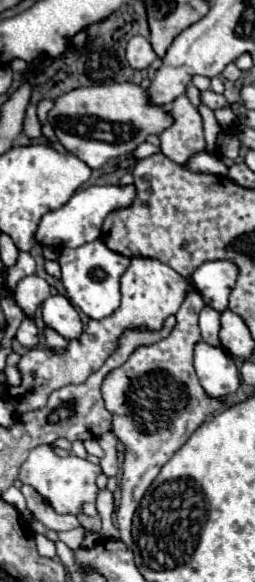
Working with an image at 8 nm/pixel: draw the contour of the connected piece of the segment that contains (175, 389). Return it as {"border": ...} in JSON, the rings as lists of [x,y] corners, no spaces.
{"border":[[[188,292],[184,304],[176,312],[178,324],[170,332],[170,336],[166,340],[160,340],[158,344],[148,346],[148,348],[138,348],[138,352],[134,352],[134,356],[130,356],[130,360],[122,368],[116,368],[114,372],[110,372],[110,376],[106,376],[106,380],[102,384],[102,398],[106,402],[106,408],[114,416],[112,432],[118,436],[118,440],[122,444],[126,444],[126,460],[124,460],[124,474],[122,474],[122,502],[120,502],[116,516],[118,516],[118,528],[120,528],[122,540],[128,546],[132,542],[132,538],[130,538],[132,516],[134,516],[144,492],[148,490],[152,480],[158,476],[160,468],[190,438],[190,434],[202,424],[202,420],[208,414],[220,410],[220,402],[206,396],[206,392],[200,386],[198,376],[194,372],[194,356],[192,354],[194,354],[194,346],[202,340],[200,328],[198,328],[198,314],[202,308],[204,308],[202,296],[198,292]]]}

